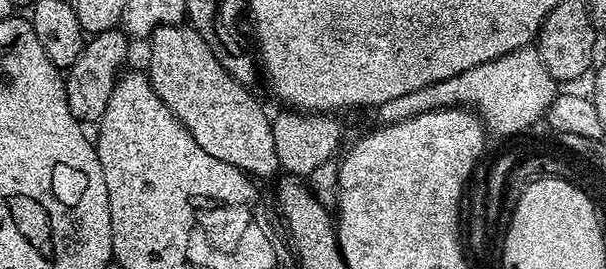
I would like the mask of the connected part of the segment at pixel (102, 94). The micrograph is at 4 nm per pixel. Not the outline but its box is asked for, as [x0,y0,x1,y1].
[64,28,130,122]

